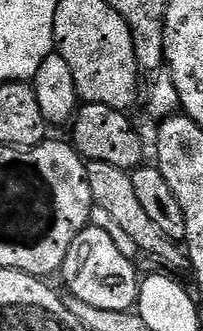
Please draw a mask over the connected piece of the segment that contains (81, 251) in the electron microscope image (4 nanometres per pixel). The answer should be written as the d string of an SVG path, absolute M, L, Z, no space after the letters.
M87 226L76 234L76 242L62 263L60 276L66 279L70 287L69 295L80 299L99 310L129 312L137 305L140 275L134 269L135 261L131 257L120 254L116 242L104 230Z

